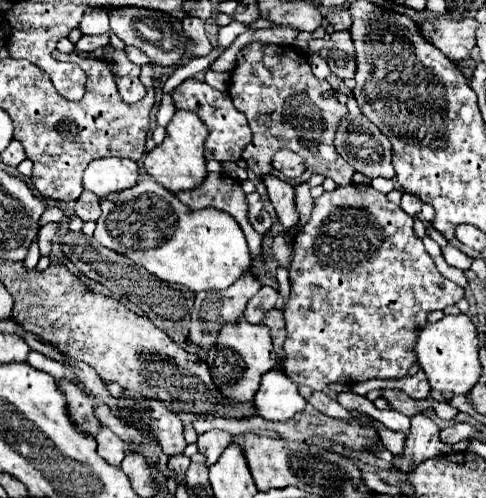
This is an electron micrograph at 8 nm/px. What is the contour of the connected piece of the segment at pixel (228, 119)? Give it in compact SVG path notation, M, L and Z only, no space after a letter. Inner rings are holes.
M189 78L181 86L175 88L173 102L177 108L193 110L207 124L207 128L209 128L209 138L205 142L205 158L207 160L219 160L219 162L233 160L235 162L241 158L243 148L251 140L251 128L247 126L245 114L235 110L235 106L231 104L231 96L227 92L223 94L215 88L209 88L209 84L205 84L205 82Z

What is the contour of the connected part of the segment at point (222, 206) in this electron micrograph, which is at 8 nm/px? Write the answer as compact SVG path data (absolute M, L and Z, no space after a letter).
M209 172L199 186L195 186L191 190L179 190L179 192L175 192L175 196L193 210L217 208L217 210L233 214L233 218L239 220L239 226L243 228L243 232L247 236L247 244L253 252L253 260L259 260L261 234L255 232L247 220L245 192L241 190L237 180L229 178L225 172Z

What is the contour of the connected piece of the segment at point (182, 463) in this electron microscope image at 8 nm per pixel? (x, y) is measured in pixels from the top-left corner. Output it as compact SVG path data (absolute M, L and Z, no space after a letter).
M182 454L169 458L168 466L180 477L185 478L186 471L191 463L189 457Z

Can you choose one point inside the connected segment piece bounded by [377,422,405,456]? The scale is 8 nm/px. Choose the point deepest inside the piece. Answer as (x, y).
(394, 442)

